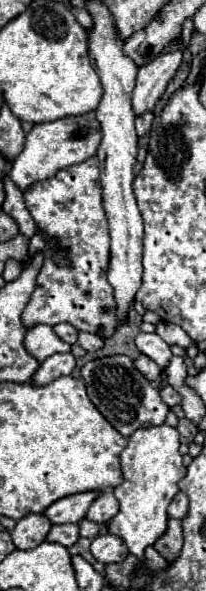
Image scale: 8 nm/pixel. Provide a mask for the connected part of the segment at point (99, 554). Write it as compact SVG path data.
M99 535L93 539L91 543L91 553L97 561L109 565L109 563L121 563L125 561L125 557L129 555L127 547L121 543L121 539L117 539L115 535Z

